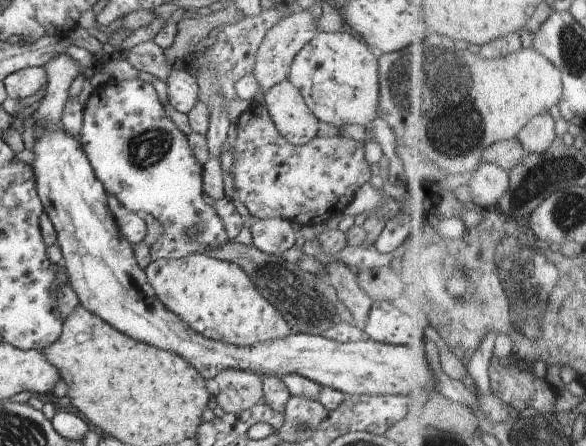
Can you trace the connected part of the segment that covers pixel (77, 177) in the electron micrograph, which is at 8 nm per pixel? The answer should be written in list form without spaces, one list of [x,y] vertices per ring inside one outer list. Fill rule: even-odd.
[[[62,128],[61,130],[46,131],[43,137],[35,139],[32,151],[35,154],[32,169],[36,191],[43,205],[44,213],[49,217],[56,230],[58,244],[63,251],[62,265],[65,267],[67,281],[80,300],[80,305],[111,325],[111,328],[117,332],[152,347],[178,354],[204,380],[215,379],[219,373],[227,369],[239,369],[251,371],[259,377],[298,374],[311,379],[321,387],[326,386],[345,395],[428,396],[437,391],[440,377],[428,357],[426,346],[401,346],[400,344],[377,342],[368,337],[359,342],[340,343],[326,339],[321,334],[295,332],[276,341],[240,347],[199,336],[175,313],[167,310],[157,300],[152,286],[147,282],[145,270],[141,270],[137,264],[133,248],[118,231],[117,218],[108,207],[107,192],[98,181],[81,143],[75,137],[65,133]]]

